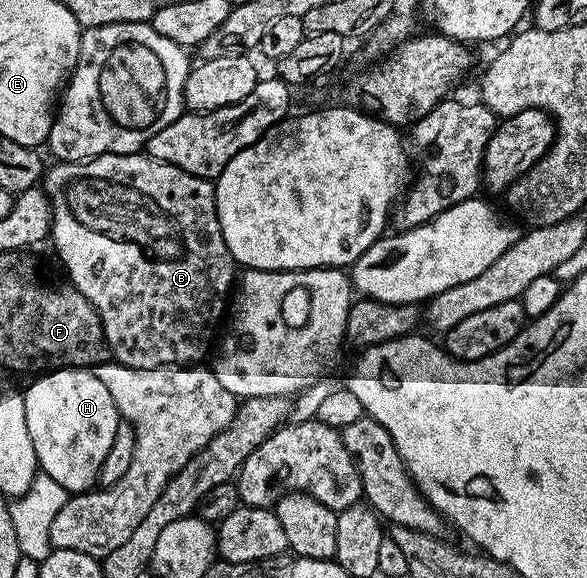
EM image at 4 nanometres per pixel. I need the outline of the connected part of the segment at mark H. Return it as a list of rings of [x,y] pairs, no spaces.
[[[55,368],[53,372],[31,380],[34,381],[30,389],[25,389],[24,395],[28,434],[36,450],[39,469],[55,479],[70,494],[93,489],[98,484],[100,466],[104,466],[104,458],[108,458],[108,450],[112,450],[112,442],[120,423],[118,407],[112,402],[112,394],[108,394],[104,382],[100,382],[100,378],[96,378],[96,374],[88,368]]]

